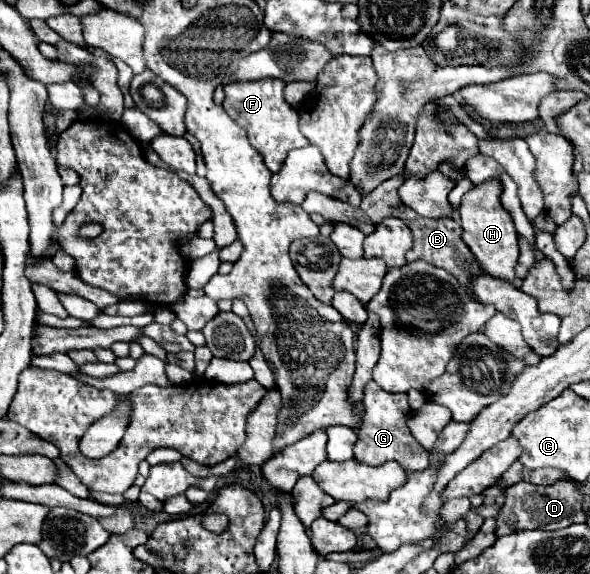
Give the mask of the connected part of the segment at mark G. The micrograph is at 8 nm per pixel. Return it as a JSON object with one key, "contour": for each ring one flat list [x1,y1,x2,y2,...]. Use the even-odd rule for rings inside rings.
{"contour":[[370,381,364,387,364,417,362,427,358,429,358,443,354,445,354,459,358,463,382,465,386,461,398,461,406,469,424,469,428,465,428,451,412,437,408,429,410,405,406,393,388,393,376,381]]}

